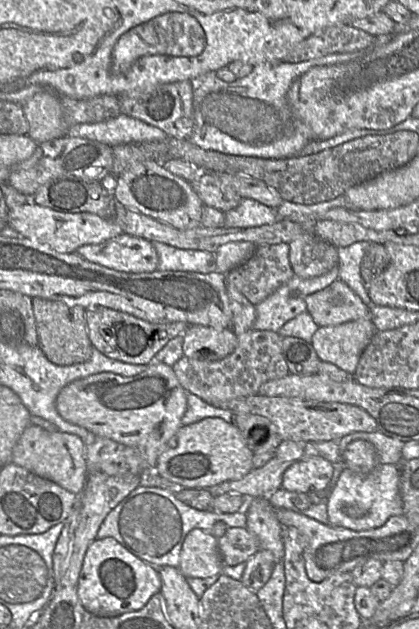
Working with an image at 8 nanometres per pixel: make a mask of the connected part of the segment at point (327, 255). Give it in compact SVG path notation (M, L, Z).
M314 234L298 236L289 243L289 261L294 275L309 279L339 267L337 249Z

